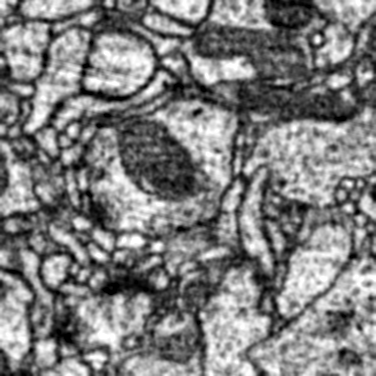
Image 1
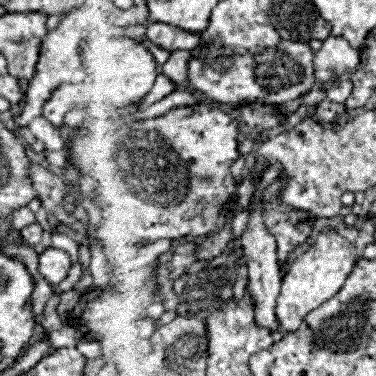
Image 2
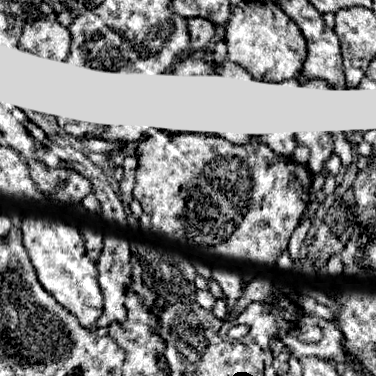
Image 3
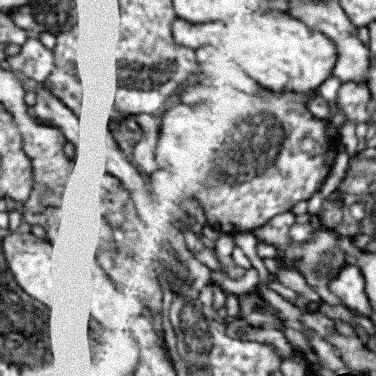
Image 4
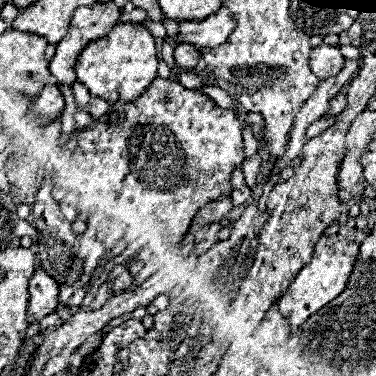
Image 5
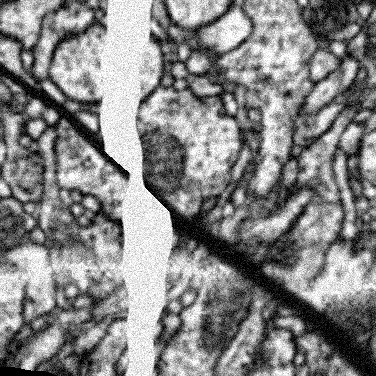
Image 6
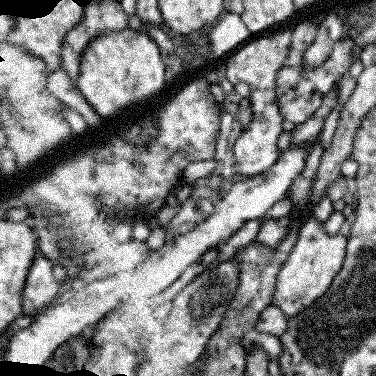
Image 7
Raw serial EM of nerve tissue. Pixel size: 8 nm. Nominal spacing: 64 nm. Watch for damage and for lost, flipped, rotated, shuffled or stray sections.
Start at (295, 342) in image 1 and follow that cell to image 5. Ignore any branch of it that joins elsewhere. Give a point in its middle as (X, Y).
(349, 352)

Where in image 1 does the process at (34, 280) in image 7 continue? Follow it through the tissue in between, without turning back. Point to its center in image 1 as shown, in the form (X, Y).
(55, 268)

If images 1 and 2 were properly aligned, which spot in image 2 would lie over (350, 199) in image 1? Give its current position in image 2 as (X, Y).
(351, 209)

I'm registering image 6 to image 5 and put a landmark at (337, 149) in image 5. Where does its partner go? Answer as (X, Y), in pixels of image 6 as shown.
(333, 156)

